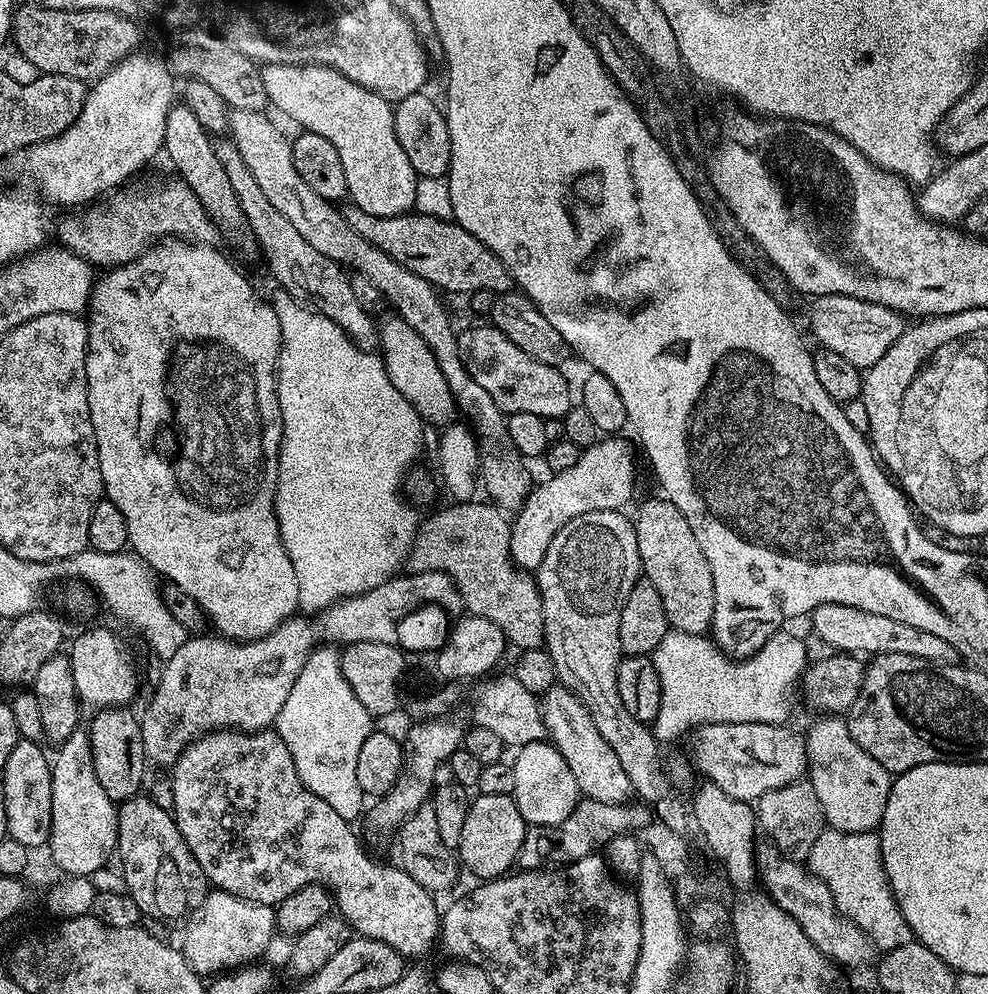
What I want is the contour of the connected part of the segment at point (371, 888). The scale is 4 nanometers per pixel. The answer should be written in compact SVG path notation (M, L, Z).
M217 730L208 732L188 745L185 752L177 758L175 764L171 765L170 772L172 772L172 804L170 803L170 808L176 817L176 825L182 838L186 838L186 846L190 846L198 866L202 866L204 876L213 889L229 892L255 904L275 906L286 898L290 898L290 894L294 894L299 888L305 888L311 884L323 884L332 893L335 911L343 916L348 922L348 927L359 935L367 936L369 940L386 942L386 946L394 946L394 950L398 950L400 955L405 958L424 956L432 947L434 949L437 947L442 923L441 909L439 907L436 909L437 897L426 891L418 882L414 882L414 878L410 878L410 874L406 874L404 868L395 863L392 863L393 865L375 864L360 849L360 840L356 837L355 830L352 829L355 827L349 820L342 818L342 814L338 814L338 810L334 810L334 806L330 806L330 802L322 802L322 798L318 798L318 794L314 794L305 786L302 778L298 776L298 766L294 764L294 758L290 754L290 750L286 748L286 742L274 730L263 732Z

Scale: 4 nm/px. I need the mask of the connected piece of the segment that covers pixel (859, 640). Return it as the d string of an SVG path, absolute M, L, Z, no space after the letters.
M823 604L811 612L811 620L817 638L840 654L859 654L864 658L882 654L910 654L931 664L959 665L962 660L958 649L946 642L946 638L938 638L938 634L929 634L918 626L894 622L894 618L886 618L882 614L870 614L870 610L862 610L858 606Z

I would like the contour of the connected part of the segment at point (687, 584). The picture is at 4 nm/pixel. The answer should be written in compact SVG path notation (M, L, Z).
M666 498L644 500L634 515L638 554L643 575L658 590L662 598L662 610L666 610L669 625L677 632L704 634L712 627L714 618L714 574L710 574L710 562L690 530L690 522Z

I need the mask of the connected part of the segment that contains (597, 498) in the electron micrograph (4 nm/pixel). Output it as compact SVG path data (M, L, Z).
M616 434L609 435L607 438L597 439L595 444L591 444L589 448L581 451L578 462L574 462L574 466L570 466L570 470L552 472L549 475L549 480L544 480L541 484L539 481L529 491L528 497L524 499L523 504L520 505L515 513L515 516L517 515L516 520L514 516L511 521L510 550L512 551L513 560L516 561L519 567L525 570L539 568L542 558L554 538L554 534L558 534L558 530L562 530L562 526L566 526L566 522L570 522L574 518L582 518L582 514L593 512L594 510L615 512L623 509L625 507L623 504L631 502L632 491L636 488L636 456L632 453L631 446L620 439L624 438Z

